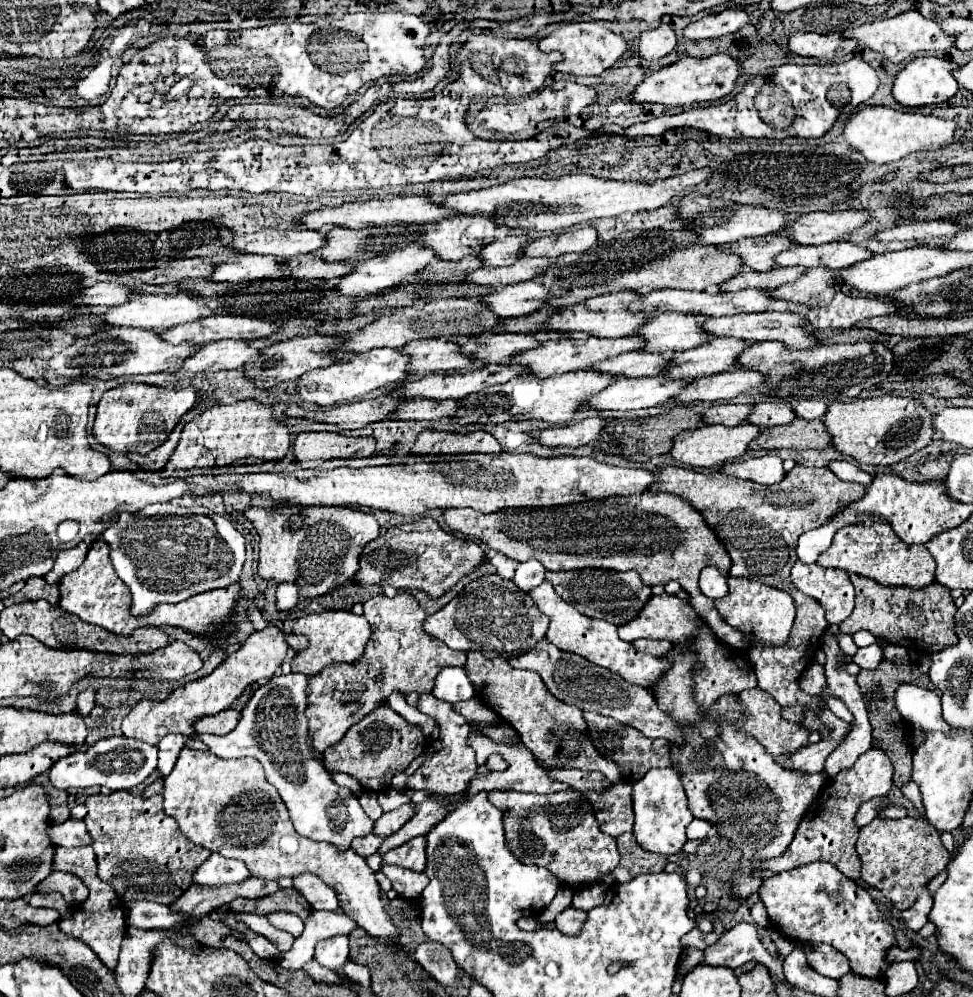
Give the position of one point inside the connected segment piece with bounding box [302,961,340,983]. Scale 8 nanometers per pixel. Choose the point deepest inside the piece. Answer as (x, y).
(317, 972)

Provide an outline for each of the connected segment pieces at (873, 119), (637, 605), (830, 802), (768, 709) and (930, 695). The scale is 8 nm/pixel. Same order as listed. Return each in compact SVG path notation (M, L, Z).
M868 105L848 117L848 121L844 123L842 139L848 143L848 147L856 149L872 163L892 163L904 159L912 151L944 147L946 143L952 141L954 129L956 129L954 121L946 121L940 117L904 113L882 105Z
M580 569L580 571L558 571L546 573L546 581L550 581L556 593L572 603L582 615L592 619L604 619L616 627L626 625L634 617L638 617L640 609L644 609L646 601L650 601L652 591L636 571L610 571L610 569Z
M868 749L868 753L862 753L856 765L852 765L852 769L844 769L844 773L838 773L836 777L832 777L832 781L826 783L820 797L810 805L808 813L804 815L788 851L776 859L762 861L760 867L780 873L802 867L812 861L828 861L846 877L856 881L860 877L860 857L854 849L854 843L858 839L858 827L854 823L854 815L864 801L878 795L888 795L888 791L894 785L892 773L894 773L892 761L884 751Z
M754 687L754 689L748 689L748 691L742 691L740 693L740 699L744 701L746 709L748 709L748 717L740 723L740 727L750 733L752 737L756 737L770 755L784 755L784 753L792 753L800 747L806 745L806 739L808 739L808 731L796 723L790 723L782 717L782 707L778 705L778 701L766 693L764 689L760 687Z
M912 683L898 685L894 693L894 703L902 719L910 723L914 729L920 729L924 733L928 731L950 733L952 729L942 717L940 697L930 689L924 689Z

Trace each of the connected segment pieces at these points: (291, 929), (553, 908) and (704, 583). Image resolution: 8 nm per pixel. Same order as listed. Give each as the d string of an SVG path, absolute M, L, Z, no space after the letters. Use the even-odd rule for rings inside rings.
M280 911L280 913L268 913L264 917L270 921L270 925L274 925L276 929L288 931L294 937L300 937L300 933L304 930L303 921L297 915L289 912Z
M560 889L558 891L558 895L554 897L554 901L538 915L538 921L544 925L544 923L548 923L548 921L554 921L554 917L560 913L560 911L564 911L564 909L568 909L570 907L570 903L572 903L572 891L570 889Z
M704 567L700 573L700 591L710 599L720 599L728 593L726 575L716 567Z

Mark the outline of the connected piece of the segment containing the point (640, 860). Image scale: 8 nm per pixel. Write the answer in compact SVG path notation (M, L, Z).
M632 833L620 835L618 839L618 853L620 853L620 865L604 879L604 883L626 883L638 875L644 873L660 873L664 871L668 857L660 853L644 851Z

